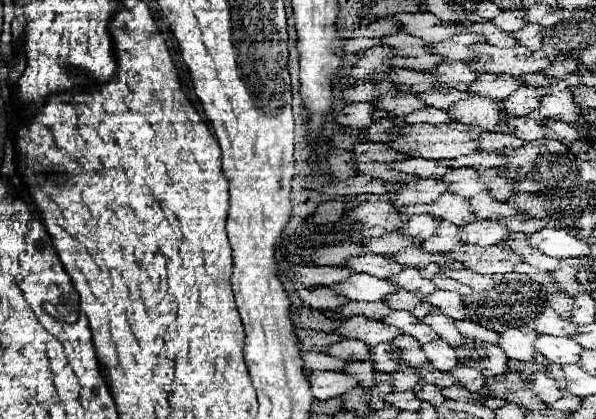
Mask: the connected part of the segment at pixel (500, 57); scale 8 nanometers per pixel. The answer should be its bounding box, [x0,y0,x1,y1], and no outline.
[475,43,553,76]

